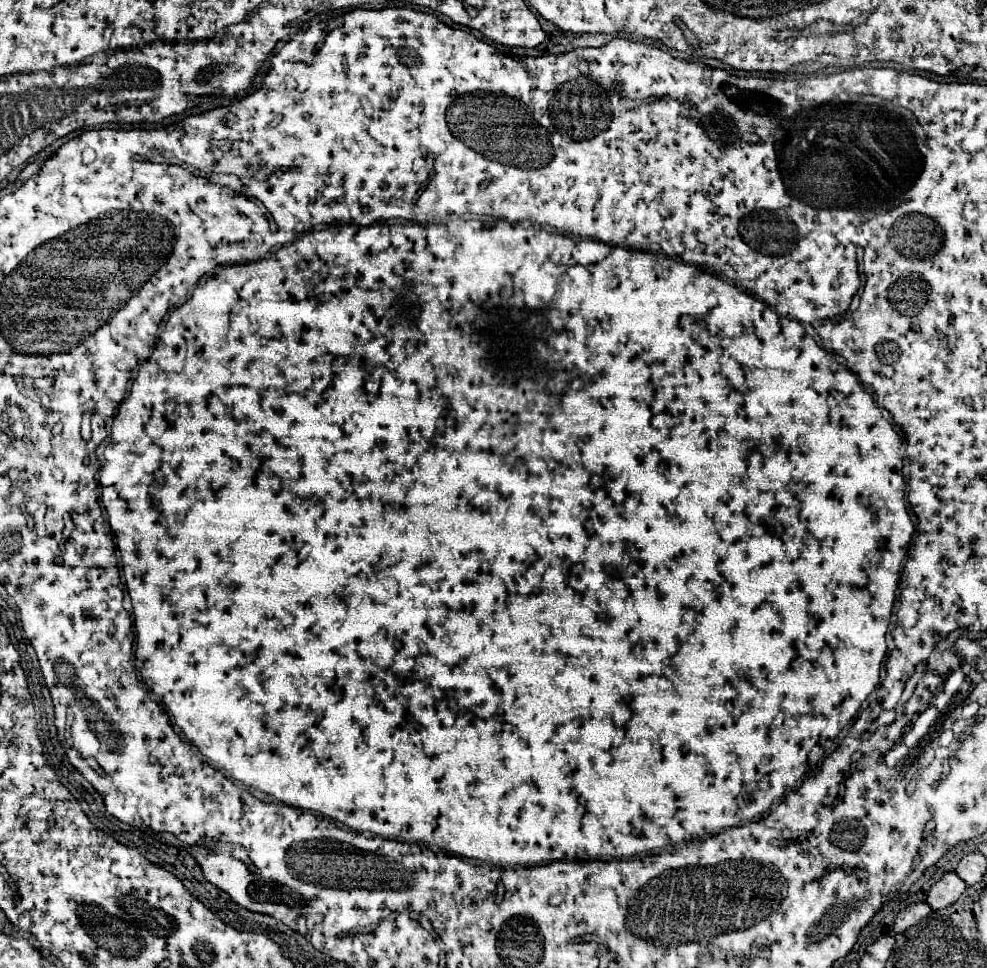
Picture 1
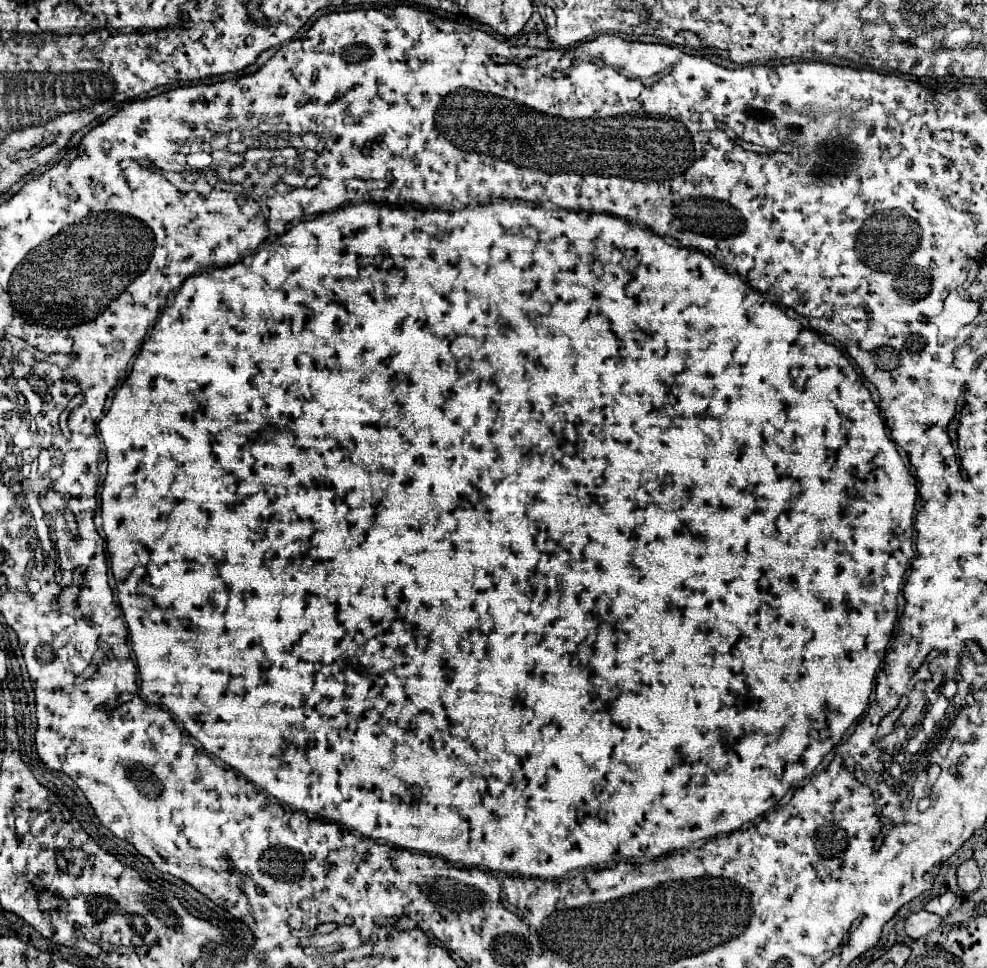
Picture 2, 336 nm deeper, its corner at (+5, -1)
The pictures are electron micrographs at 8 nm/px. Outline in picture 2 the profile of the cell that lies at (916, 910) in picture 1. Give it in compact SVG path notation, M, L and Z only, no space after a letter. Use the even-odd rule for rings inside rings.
M926 910L914 912L914 914L908 916L908 920L906 920L906 934L908 934L910 938L914 938L914 940L916 940L916 938L922 938L922 936L926 936L928 932L936 930L936 928L940 926L940 922L942 922L940 916L930 914L930 912L926 912Z

